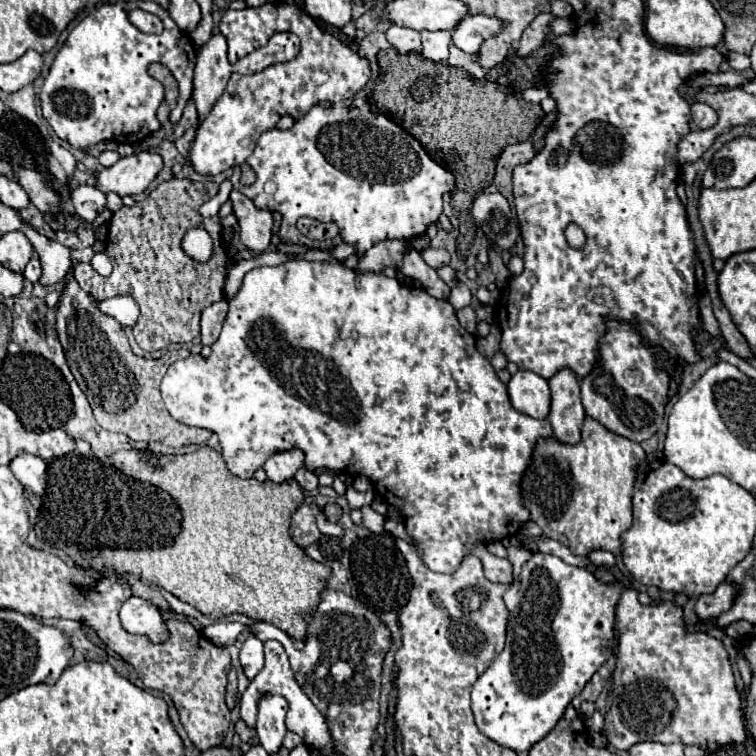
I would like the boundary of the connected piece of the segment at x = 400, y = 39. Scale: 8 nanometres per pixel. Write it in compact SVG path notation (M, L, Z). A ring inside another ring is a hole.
M392 24L390 30L386 32L386 38L388 38L388 42L390 42L400 54L420 52L420 32L418 32L418 30Z

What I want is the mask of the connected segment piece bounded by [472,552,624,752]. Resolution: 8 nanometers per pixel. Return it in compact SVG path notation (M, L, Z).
M542 552L532 554L532 558L522 566L518 584L504 594L504 602L510 612L506 646L472 686L472 712L478 728L490 740L516 752L524 752L556 726L570 700L582 692L584 684L612 654L612 616L622 590L624 586L620 582L606 584L592 572L570 566L558 556Z

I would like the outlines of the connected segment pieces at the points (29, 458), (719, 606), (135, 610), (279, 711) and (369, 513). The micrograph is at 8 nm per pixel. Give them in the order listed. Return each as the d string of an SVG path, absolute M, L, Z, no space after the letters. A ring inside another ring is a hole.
M20 454L10 462L14 476L32 496L46 494L46 464L32 454Z
M722 582L712 594L702 594L696 600L696 614L700 620L708 620L708 618L716 618L718 614L730 610L734 596L736 596L736 588L728 582Z
M130 596L120 608L122 628L132 634L146 634L152 642L164 642L168 630L162 622L162 616L154 604L148 600Z
M264 696L258 702L258 722L256 722L256 732L262 748L268 754L278 752L282 746L286 730L286 710L288 702L282 696Z
M364 506L364 508L362 508L362 518L364 518L364 526L366 526L372 534L392 536L390 532L384 530L384 516L380 516L378 512L374 512L370 506Z

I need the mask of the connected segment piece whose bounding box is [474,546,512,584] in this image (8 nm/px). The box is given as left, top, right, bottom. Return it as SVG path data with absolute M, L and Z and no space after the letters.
M478 546L474 550L474 554L482 560L484 574L490 582L500 582L500 584L510 584L512 582L512 564L510 564L510 560L490 554L484 546Z

